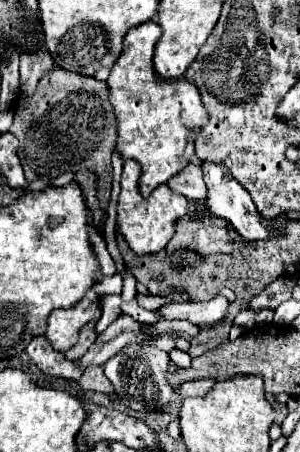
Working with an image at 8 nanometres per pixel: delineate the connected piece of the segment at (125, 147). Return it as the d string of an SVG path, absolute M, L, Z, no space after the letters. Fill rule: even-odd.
M147 20L139 26L135 26L133 30L129 30L129 34L125 36L125 52L113 64L111 74L107 78L113 110L117 114L117 134L119 134L117 150L123 154L123 158L133 158L141 164L143 174L139 180L139 188L145 198L159 184L165 184L171 176L179 174L189 164L189 160L195 156L195 138L201 132L201 128L205 126L205 122L209 122L209 112L207 112L207 108L201 100L201 92L197 90L195 84L187 82L185 78L165 80L155 72L153 50L155 50L155 44L159 42L159 38L161 38L161 26L153 20Z

